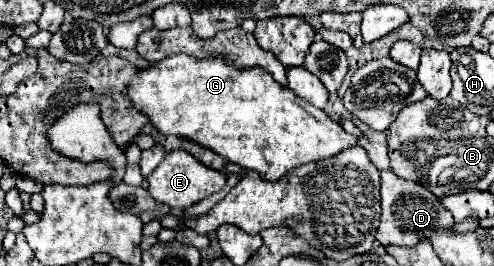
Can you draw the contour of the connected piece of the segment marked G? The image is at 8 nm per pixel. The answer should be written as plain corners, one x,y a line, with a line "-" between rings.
187,54
167,56
151,68
141,70
129,84
131,102
151,118
151,124
165,136
179,136
199,142
215,150
225,160
239,164
245,170
257,170
263,180
275,182
297,166
331,158
351,146
357,138
347,134
337,120
325,110
319,110
305,100
299,100
289,88
283,88
261,68
235,68
219,58
193,58

